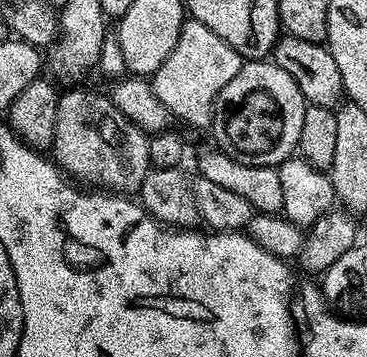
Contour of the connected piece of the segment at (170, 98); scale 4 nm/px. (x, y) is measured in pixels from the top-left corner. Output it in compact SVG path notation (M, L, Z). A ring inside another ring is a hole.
M187 18L172 53L168 53L164 65L152 76L152 86L175 120L183 119L190 127L209 128L214 121L214 102L220 89L240 73L243 62L224 37L216 37L208 25Z

